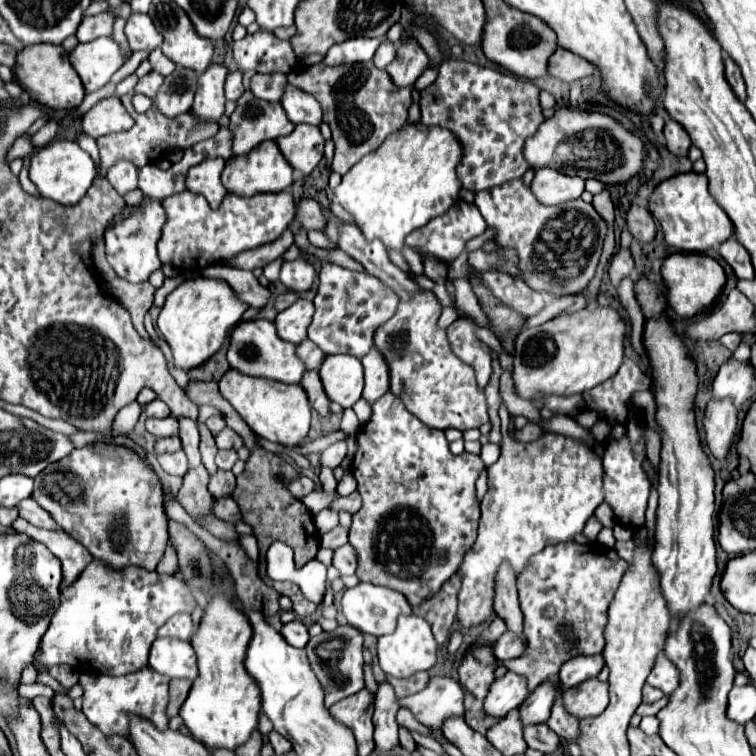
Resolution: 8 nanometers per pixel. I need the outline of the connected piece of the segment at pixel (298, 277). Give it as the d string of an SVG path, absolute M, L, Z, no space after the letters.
M296 259L290 263L284 263L280 269L280 281L286 289L294 291L294 293L304 293L314 285L314 267L304 261L304 259Z

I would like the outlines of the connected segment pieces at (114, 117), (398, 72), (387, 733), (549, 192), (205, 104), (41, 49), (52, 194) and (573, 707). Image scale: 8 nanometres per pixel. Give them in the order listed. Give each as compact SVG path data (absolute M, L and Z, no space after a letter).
M108 97L98 101L84 117L82 117L82 131L94 139L114 133L114 131L126 131L134 125L134 119L128 115L120 99Z
M406 39L398 47L398 55L394 63L390 63L386 71L396 87L414 87L414 83L424 73L424 69L428 69L428 65L430 59L424 53L424 49L414 39Z
M382 683L374 699L374 745L378 753L386 753L398 745L398 723L394 719L398 711L392 685Z
M542 167L536 171L530 187L534 189L538 201L546 205L560 205L562 201L578 199L584 193L584 179L568 177L552 167Z
M210 65L198 77L198 91L194 97L192 113L200 123L218 123L224 115L224 79L228 69L224 65Z
M42 43L42 45L24 47L16 57L14 77L16 77L16 83L22 85L24 91L34 101L38 101L40 105L46 105L50 109L76 109L86 95L84 85L68 59L68 51L62 45Z
M56 139L50 145L34 151L30 157L30 181L38 187L42 197L62 205L78 203L90 189L94 177L96 171L90 155L72 139Z
M596 677L586 679L574 689L566 689L566 709L574 713L574 717L596 717L608 705L608 681L600 681Z

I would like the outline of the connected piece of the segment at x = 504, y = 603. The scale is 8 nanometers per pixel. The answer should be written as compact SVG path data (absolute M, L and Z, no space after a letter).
M502 565L498 571L498 597L494 597L494 611L500 619L504 619L508 631L518 635L522 643L526 645L524 637L524 621L522 621L522 611L518 603L518 593L516 593L516 577L514 571L508 565Z

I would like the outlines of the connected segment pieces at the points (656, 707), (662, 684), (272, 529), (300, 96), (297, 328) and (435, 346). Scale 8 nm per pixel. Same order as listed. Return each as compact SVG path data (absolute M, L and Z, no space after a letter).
M662 697L660 701L654 701L654 703L642 703L640 707L638 707L638 715L642 715L642 717L646 717L646 715L656 715L662 707L666 707L668 705L668 699L666 697Z
M664 651L658 653L656 663L648 675L648 681L652 687L658 687L664 695L670 695L678 685L680 685L680 671L676 665L670 663Z
M248 439L244 445L250 449L250 459L246 461L246 469L238 477L238 487L234 491L234 501L240 507L242 519L252 527L254 537L258 539L260 555L266 553L266 547L270 547L272 541L284 541L290 547L294 547L296 569L300 569L304 567L304 563L316 557L320 541L306 505L300 499L292 497L286 489L286 483L294 479L298 473L278 455L264 451L258 443L252 443Z
M286 83L284 87L284 95L280 99L288 119L292 123L308 123L308 125L320 125L322 121L322 109L318 105L318 101L310 95L304 93L302 89L296 89L294 85Z
M298 299L294 305L290 305L288 309L280 311L274 319L276 325L276 333L280 339L290 341L294 345L302 343L306 339L306 329L312 321L314 315L314 305L308 299Z
M340 221L338 235L338 249L356 259L368 273L374 273L376 277L380 277L380 281L386 281L386 285L400 297L396 313L374 333L374 347L382 353L384 361L390 367L390 391L402 399L412 415L416 415L428 427L440 431L448 427L466 431L488 423L490 417L484 389L476 383L474 369L470 369L470 365L454 355L446 331L438 327L442 307L436 295L414 285L408 275L390 261L386 249L382 249L378 241L366 245L366 241L362 241L362 233L358 233L358 227L354 223Z

